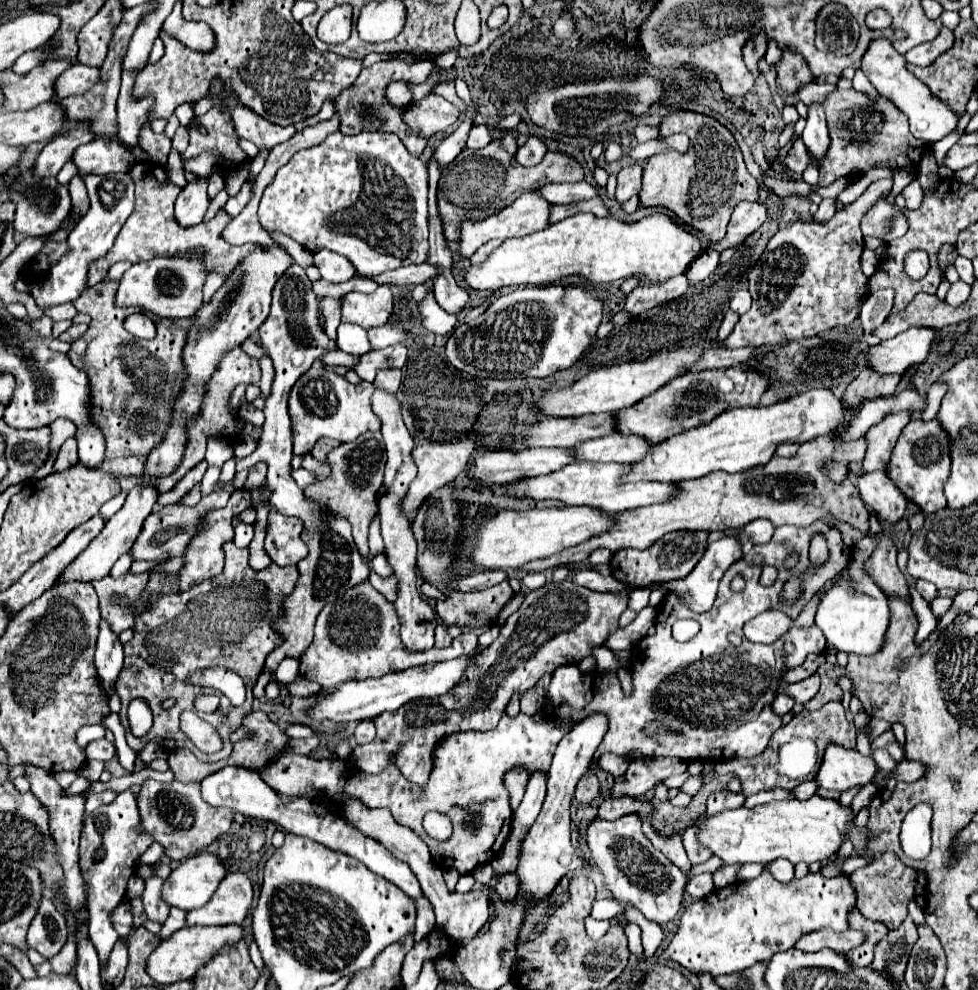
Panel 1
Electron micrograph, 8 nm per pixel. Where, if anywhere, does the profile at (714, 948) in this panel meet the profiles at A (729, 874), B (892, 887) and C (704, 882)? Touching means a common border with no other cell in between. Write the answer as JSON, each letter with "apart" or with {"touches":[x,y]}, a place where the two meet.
{"A":{"touches":[726,885]},"B":{"touches":[855,890]},"C":{"touches":[706,896]}}

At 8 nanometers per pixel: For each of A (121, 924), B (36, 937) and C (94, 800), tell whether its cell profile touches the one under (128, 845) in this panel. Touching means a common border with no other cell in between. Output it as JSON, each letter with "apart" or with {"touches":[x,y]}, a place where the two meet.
{"A":{"touches":[110,920]},"B":"apart","C":{"touches":[103,804]}}

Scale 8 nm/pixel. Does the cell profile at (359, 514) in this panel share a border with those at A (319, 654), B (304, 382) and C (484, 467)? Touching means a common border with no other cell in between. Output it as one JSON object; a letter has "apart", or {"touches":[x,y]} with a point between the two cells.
{"A":{"touches":[380,592]},"B":{"touches":[359,436]},"C":"apart"}

